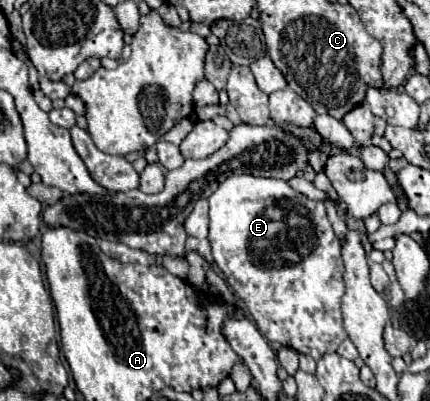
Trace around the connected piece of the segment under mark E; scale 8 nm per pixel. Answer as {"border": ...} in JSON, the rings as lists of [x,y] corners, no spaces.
{"border":[[[232,175],[210,195],[210,233],[214,263],[222,269],[232,293],[254,319],[262,337],[278,341],[312,359],[334,353],[346,339],[340,315],[340,297],[344,295],[340,239],[336,237],[324,201],[312,201],[294,191],[286,181],[254,175]]]}

